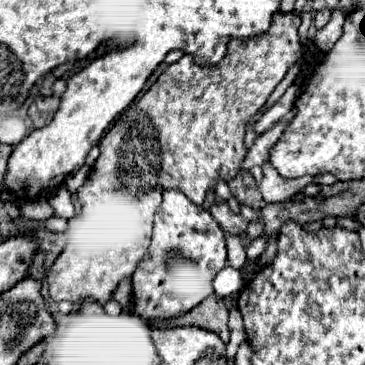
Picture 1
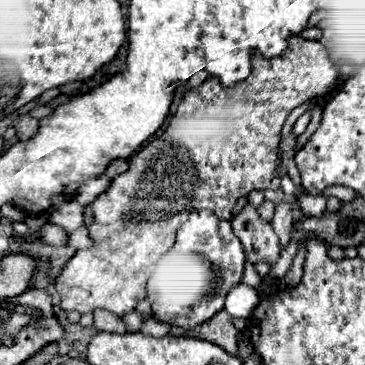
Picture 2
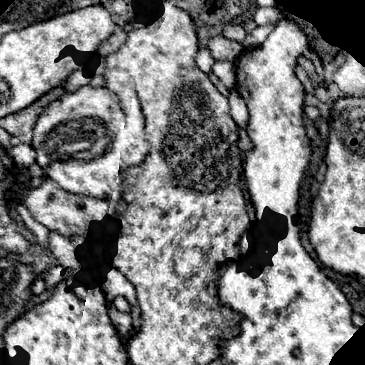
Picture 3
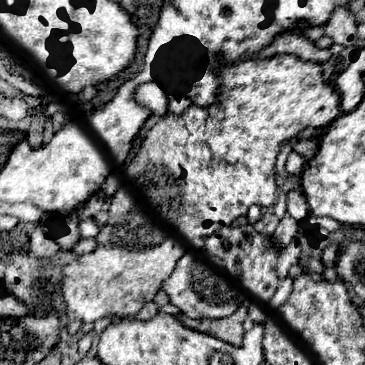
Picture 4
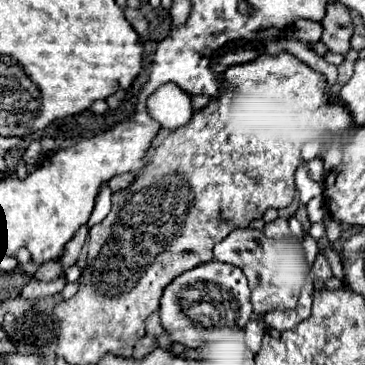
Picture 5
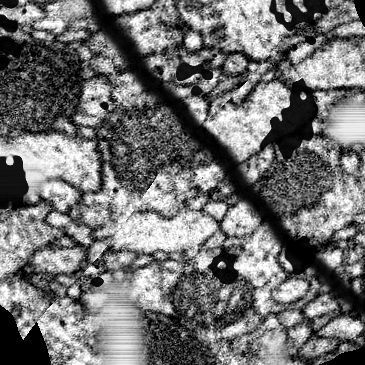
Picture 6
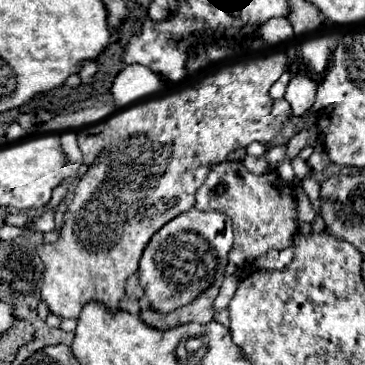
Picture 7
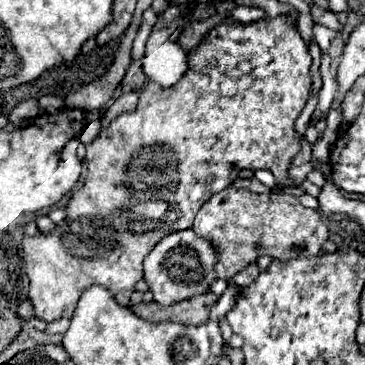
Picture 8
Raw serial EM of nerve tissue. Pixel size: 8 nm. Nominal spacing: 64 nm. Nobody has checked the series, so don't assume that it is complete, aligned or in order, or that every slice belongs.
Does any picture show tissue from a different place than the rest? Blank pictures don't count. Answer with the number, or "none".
6

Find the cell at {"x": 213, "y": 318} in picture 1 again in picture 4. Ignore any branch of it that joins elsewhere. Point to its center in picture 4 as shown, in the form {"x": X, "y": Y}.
{"x": 231, "y": 329}

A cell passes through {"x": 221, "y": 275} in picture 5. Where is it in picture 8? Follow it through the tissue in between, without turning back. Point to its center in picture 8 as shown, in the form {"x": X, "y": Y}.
{"x": 178, "y": 266}

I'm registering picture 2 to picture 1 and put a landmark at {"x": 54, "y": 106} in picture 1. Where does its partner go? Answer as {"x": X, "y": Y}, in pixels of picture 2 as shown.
{"x": 40, "y": 128}

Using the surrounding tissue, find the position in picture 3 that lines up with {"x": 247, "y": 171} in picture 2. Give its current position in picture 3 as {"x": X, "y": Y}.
{"x": 136, "y": 237}

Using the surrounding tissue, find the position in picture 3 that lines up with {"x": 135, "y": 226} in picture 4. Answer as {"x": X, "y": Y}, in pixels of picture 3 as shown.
{"x": 200, "y": 94}

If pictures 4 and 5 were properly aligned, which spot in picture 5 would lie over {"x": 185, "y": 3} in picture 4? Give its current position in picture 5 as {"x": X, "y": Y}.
{"x": 197, "y": 6}

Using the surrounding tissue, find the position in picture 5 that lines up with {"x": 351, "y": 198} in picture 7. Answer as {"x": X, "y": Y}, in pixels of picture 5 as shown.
{"x": 364, "y": 254}

